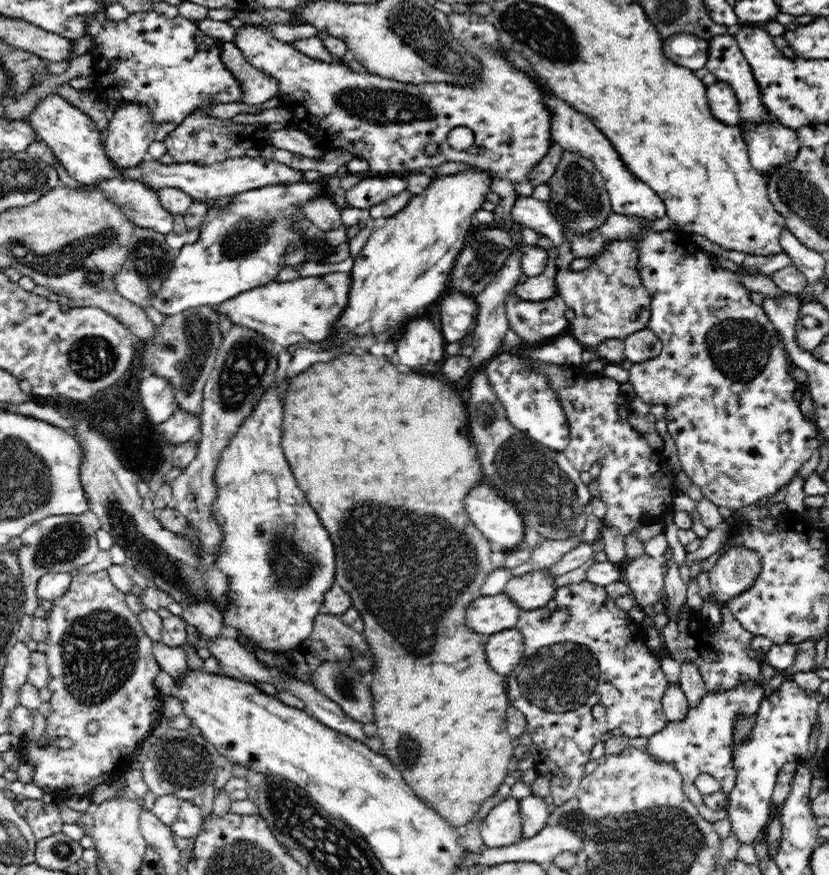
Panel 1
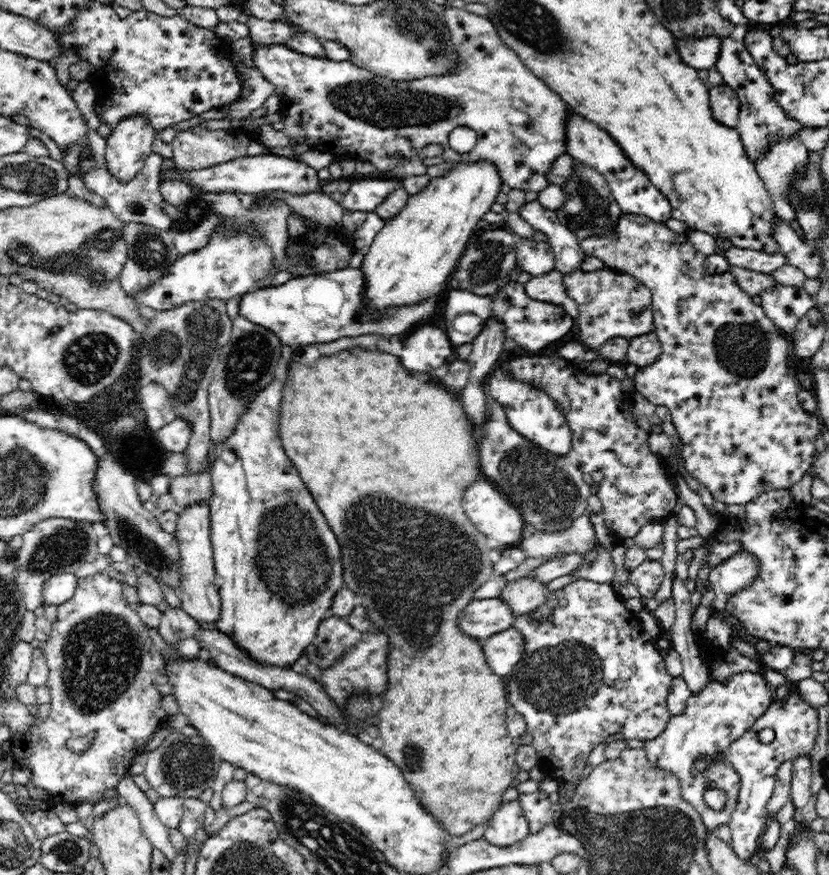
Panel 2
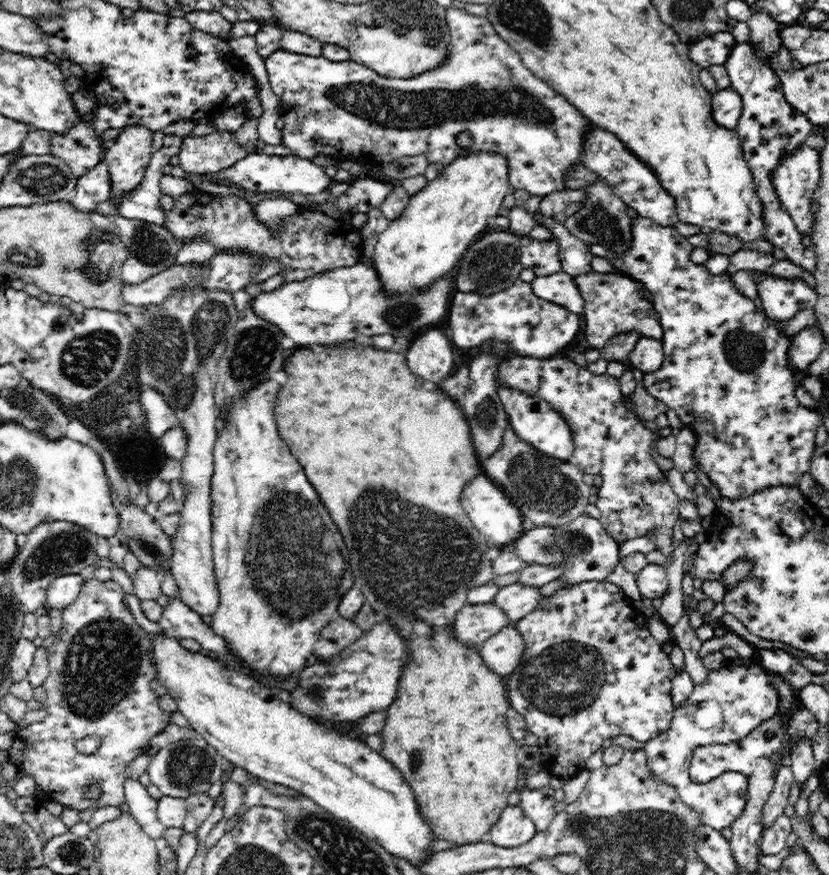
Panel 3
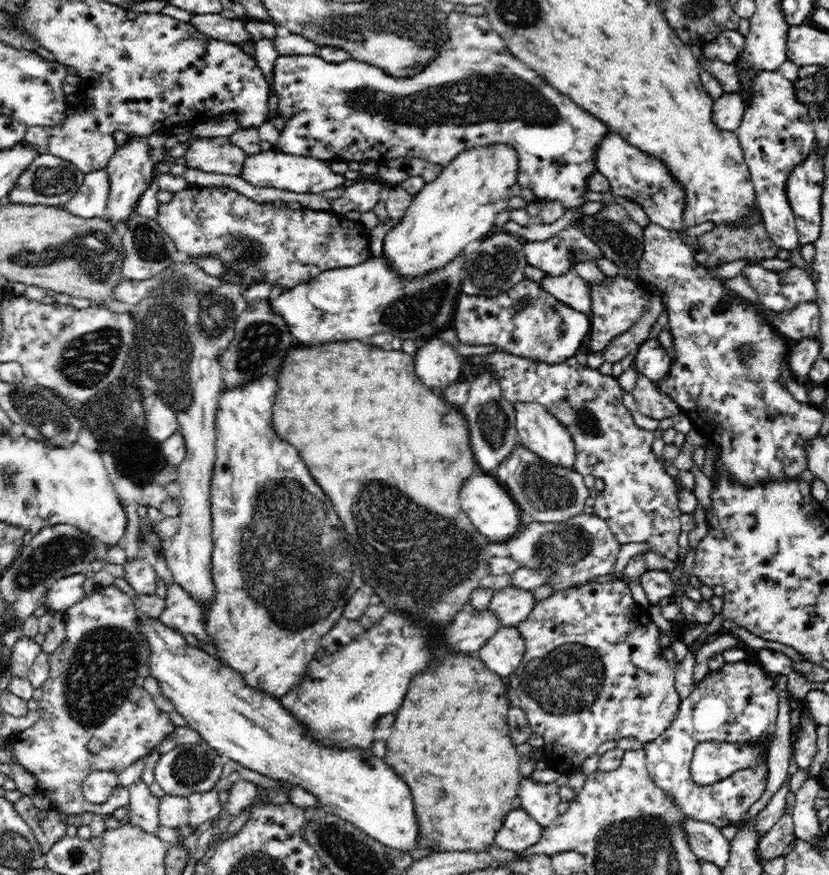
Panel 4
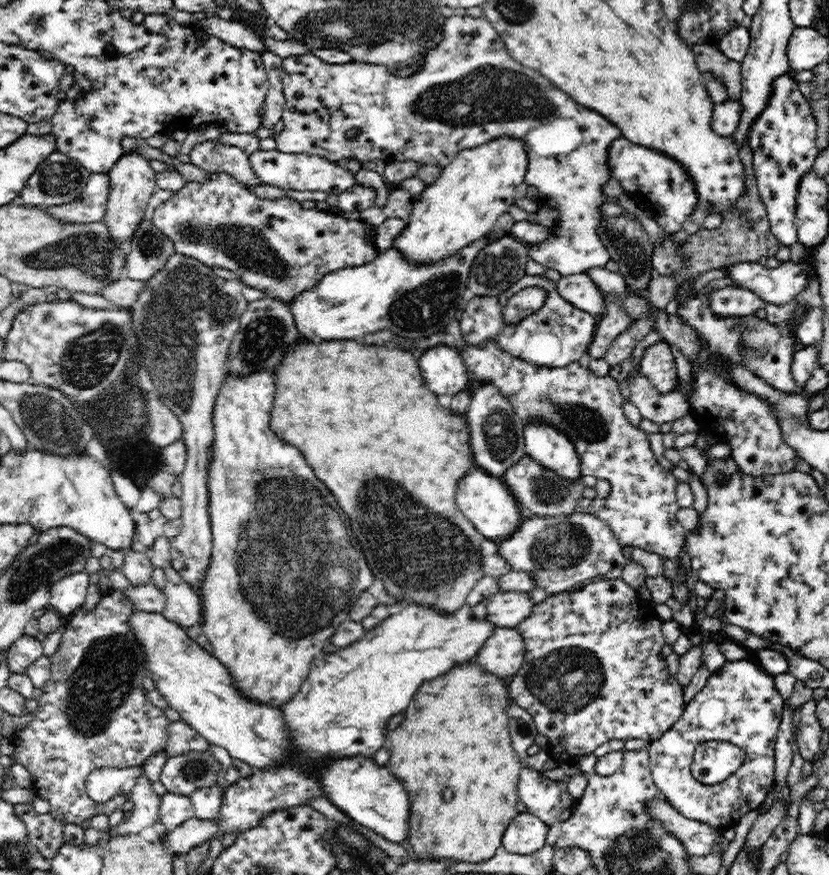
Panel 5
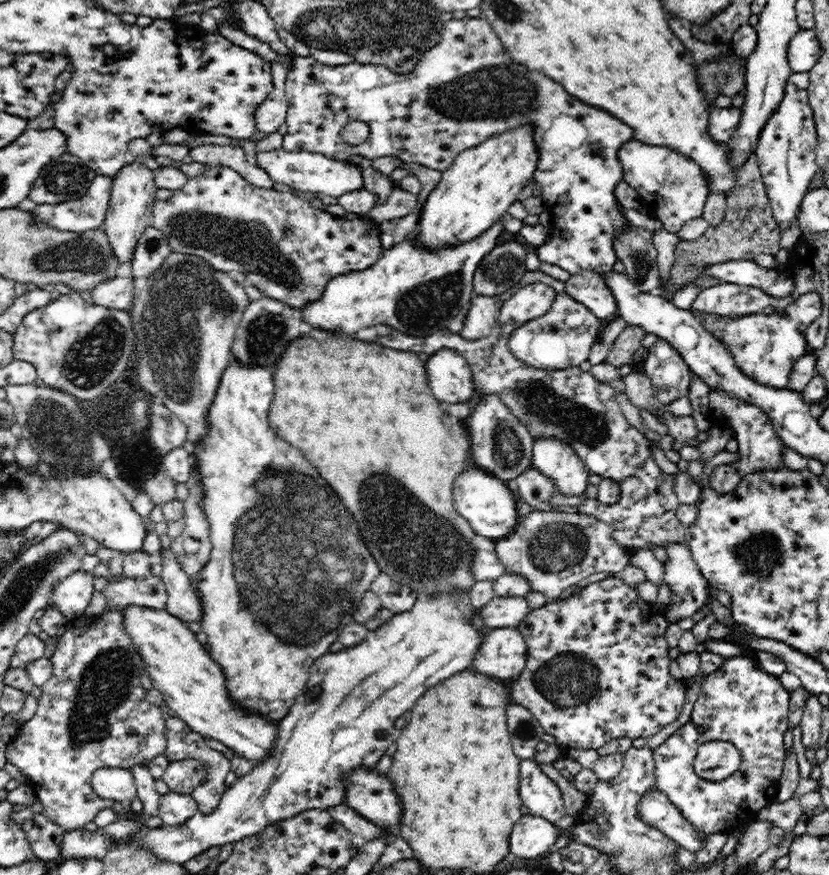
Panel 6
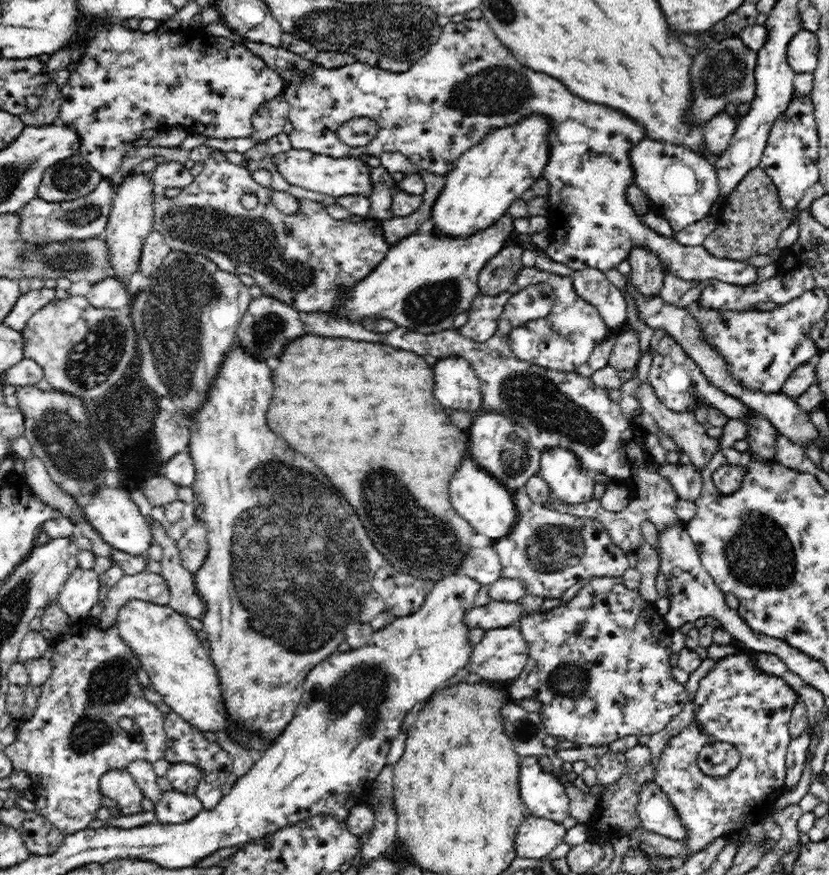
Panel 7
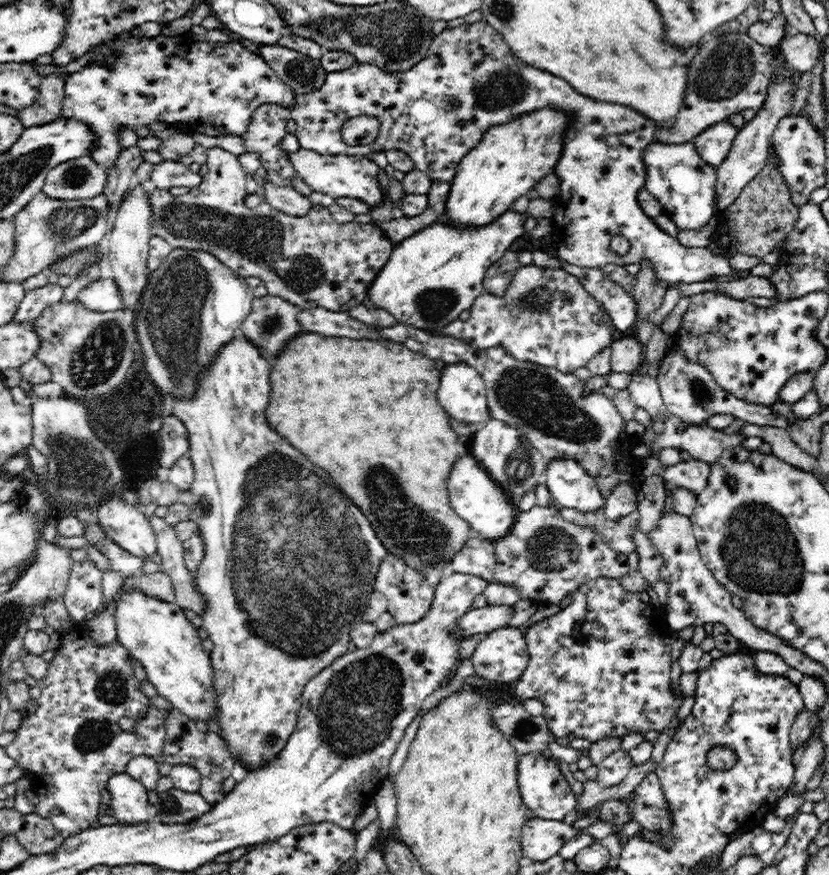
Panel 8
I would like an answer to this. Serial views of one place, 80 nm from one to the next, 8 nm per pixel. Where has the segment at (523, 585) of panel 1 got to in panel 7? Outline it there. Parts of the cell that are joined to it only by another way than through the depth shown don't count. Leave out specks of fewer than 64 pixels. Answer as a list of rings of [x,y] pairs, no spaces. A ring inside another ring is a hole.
[[[491,601],[482,608],[472,608],[465,617],[468,629],[506,628],[518,625],[523,618],[523,606],[518,602]]]

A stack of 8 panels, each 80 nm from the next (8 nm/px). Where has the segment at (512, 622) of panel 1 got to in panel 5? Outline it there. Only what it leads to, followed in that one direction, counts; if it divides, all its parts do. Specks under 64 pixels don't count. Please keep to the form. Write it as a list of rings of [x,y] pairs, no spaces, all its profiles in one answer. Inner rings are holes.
[[[410,603],[392,610],[386,620],[371,630],[366,630],[364,636],[350,646],[338,648],[333,653],[318,654],[313,658],[311,670],[300,691],[282,708],[285,728],[288,729],[288,754],[285,755],[284,762],[262,769],[254,767],[254,773],[248,778],[239,779],[228,786],[220,806],[220,822],[194,816],[174,828],[174,832],[170,832],[164,840],[166,846],[170,844],[172,848],[170,855],[184,854],[188,852],[188,848],[194,848],[212,836],[220,840],[218,836],[224,836],[228,832],[244,833],[248,829],[255,829],[264,818],[268,818],[268,814],[274,814],[277,810],[308,805],[316,797],[327,798],[327,795],[323,794],[323,768],[332,760],[356,756],[373,758],[378,748],[386,744],[386,722],[394,714],[405,710],[425,682],[446,676],[456,665],[472,660],[484,646],[486,639],[492,636],[492,632],[494,628],[478,622],[470,606],[446,612],[424,607],[424,604]]]

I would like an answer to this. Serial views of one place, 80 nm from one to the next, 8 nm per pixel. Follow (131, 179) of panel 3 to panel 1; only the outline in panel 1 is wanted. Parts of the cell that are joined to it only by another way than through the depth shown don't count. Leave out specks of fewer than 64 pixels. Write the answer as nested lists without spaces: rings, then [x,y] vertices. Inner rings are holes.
[[[138,104],[120,105],[112,115],[104,136],[100,136],[104,143],[104,153],[108,155],[108,160],[112,161],[114,168],[135,168],[140,162],[149,158],[147,150],[155,140],[156,130],[158,130],[158,126],[153,122],[148,107]]]

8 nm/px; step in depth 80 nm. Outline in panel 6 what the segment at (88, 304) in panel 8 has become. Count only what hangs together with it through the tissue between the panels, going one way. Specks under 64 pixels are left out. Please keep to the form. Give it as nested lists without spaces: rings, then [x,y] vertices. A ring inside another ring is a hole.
[[[114,277],[90,290],[93,302],[97,305],[116,310],[128,311],[134,298],[134,286],[130,277]]]

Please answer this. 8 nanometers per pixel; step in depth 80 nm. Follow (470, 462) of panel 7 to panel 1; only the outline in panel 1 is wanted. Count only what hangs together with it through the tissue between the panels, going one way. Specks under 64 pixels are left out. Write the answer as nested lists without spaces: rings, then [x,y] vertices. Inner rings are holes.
[[[490,484],[474,488],[466,496],[466,512],[474,526],[480,526],[480,533],[490,542],[504,548],[522,547],[524,543],[524,523],[518,509],[510,504]]]

